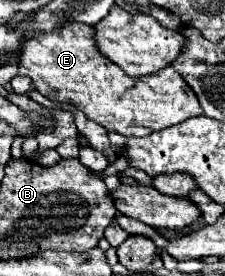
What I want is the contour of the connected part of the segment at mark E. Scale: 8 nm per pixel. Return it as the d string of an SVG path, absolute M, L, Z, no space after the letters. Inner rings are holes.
M69 22L49 34L29 38L23 44L19 74L29 76L37 90L49 100L71 104L89 120L123 136L149 136L149 132L181 124L193 116L203 116L195 92L175 68L131 78L99 52L93 36L93 26Z

